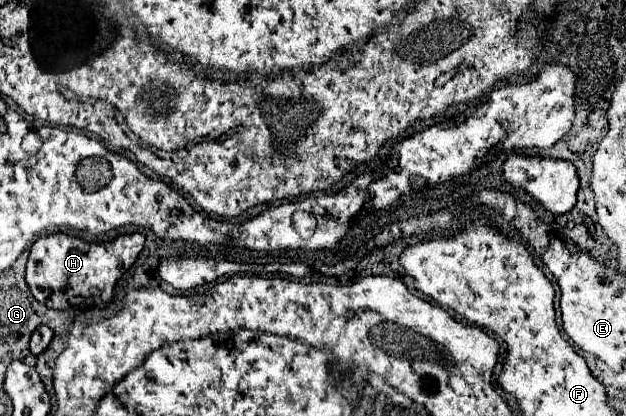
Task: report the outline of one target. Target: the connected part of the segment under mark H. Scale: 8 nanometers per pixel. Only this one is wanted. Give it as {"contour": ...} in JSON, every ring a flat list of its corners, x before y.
{"contour":[[140,232,122,234,110,242,84,242,70,234,48,234,38,238,28,256,26,282,38,302,48,308,64,310,72,296,92,298,98,306,104,306,114,292,116,280,134,264,144,248,146,236]]}

